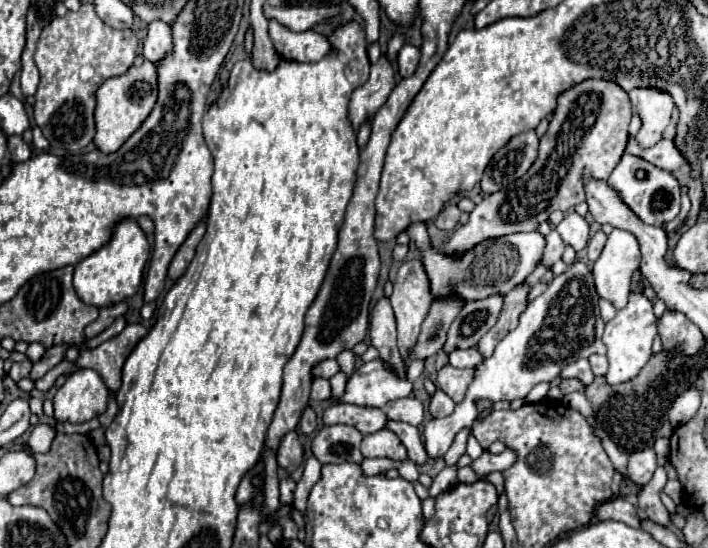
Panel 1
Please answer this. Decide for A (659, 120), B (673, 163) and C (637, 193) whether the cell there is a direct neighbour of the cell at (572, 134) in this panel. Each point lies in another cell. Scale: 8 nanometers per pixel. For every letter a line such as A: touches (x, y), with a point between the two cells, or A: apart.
A: touches (630, 102)
B: touches (625, 145)
C: touches (615, 166)

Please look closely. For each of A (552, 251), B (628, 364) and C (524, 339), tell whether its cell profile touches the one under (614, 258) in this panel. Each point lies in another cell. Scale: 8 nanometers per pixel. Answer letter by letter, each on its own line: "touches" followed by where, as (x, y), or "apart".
A: apart
B: touches (627, 302)
C: touches (593, 281)

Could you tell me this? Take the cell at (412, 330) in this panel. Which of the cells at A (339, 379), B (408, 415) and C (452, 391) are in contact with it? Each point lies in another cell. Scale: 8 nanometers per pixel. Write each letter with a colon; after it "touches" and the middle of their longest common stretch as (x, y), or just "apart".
A: apart
B: apart
C: apart

